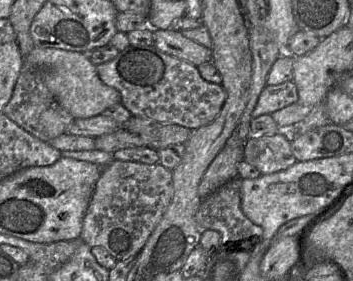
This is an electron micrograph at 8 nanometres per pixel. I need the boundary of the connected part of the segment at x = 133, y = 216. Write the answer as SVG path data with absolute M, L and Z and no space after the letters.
M112 161L96 182L80 238L90 247L103 247L117 261L137 257L170 205L172 172L159 163Z

